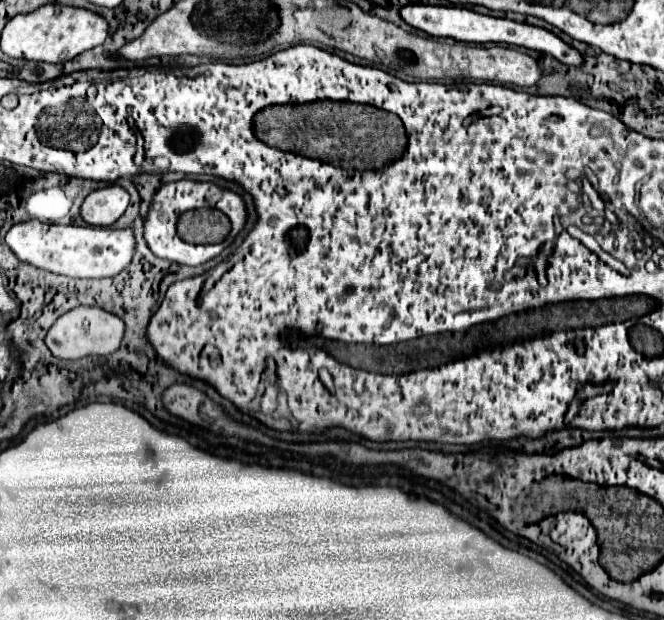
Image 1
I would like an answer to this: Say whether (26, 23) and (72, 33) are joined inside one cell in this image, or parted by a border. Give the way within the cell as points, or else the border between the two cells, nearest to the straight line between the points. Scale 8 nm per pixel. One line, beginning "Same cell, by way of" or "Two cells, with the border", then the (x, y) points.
Same cell, by way of (57, 24)

